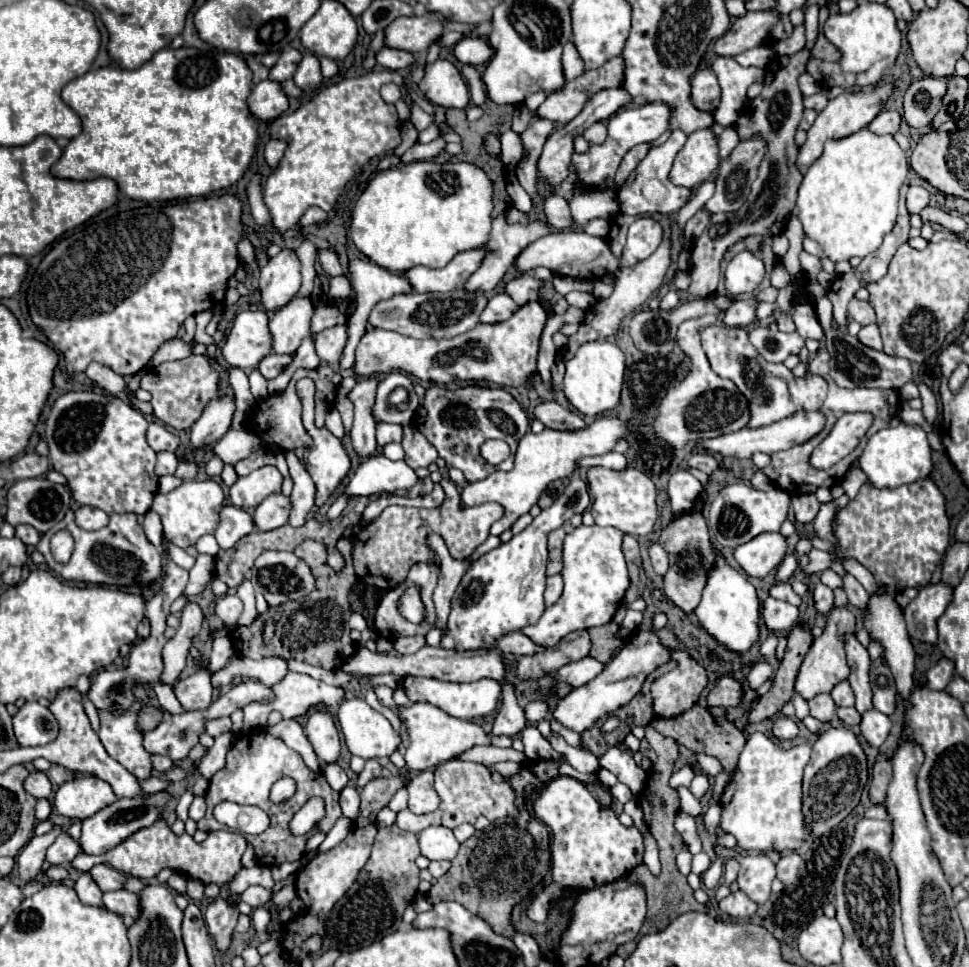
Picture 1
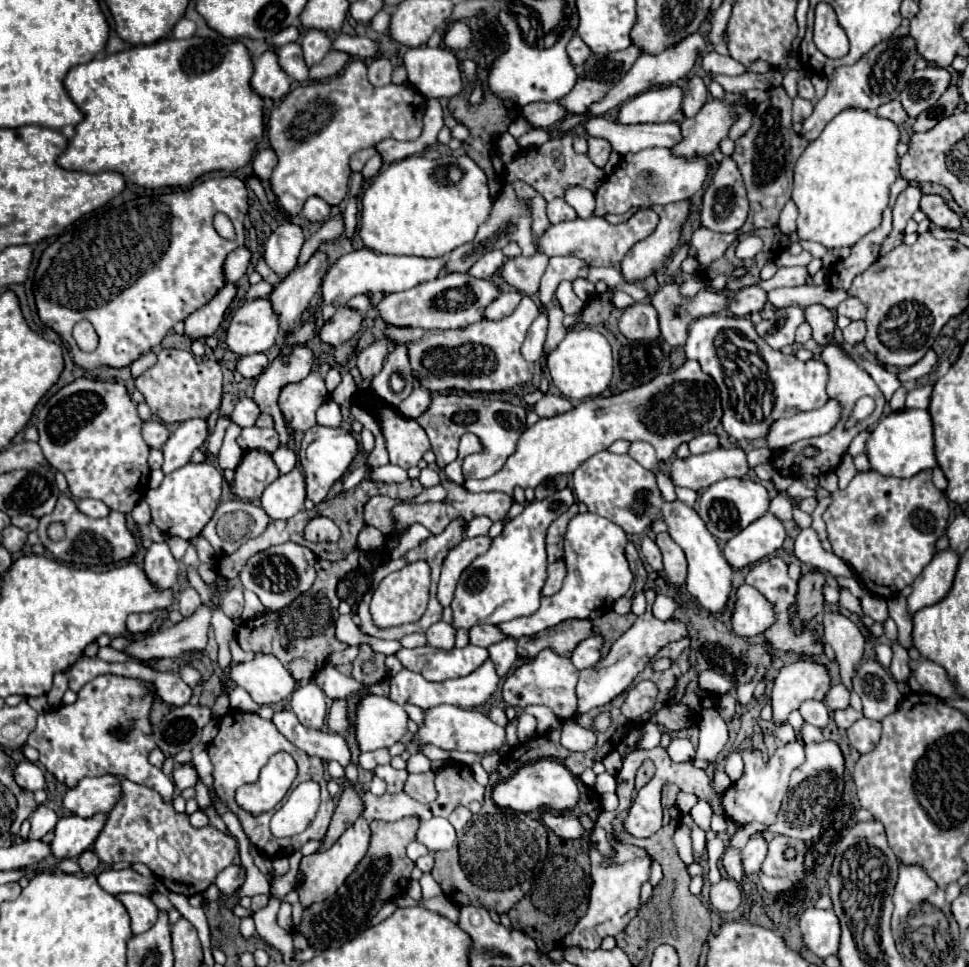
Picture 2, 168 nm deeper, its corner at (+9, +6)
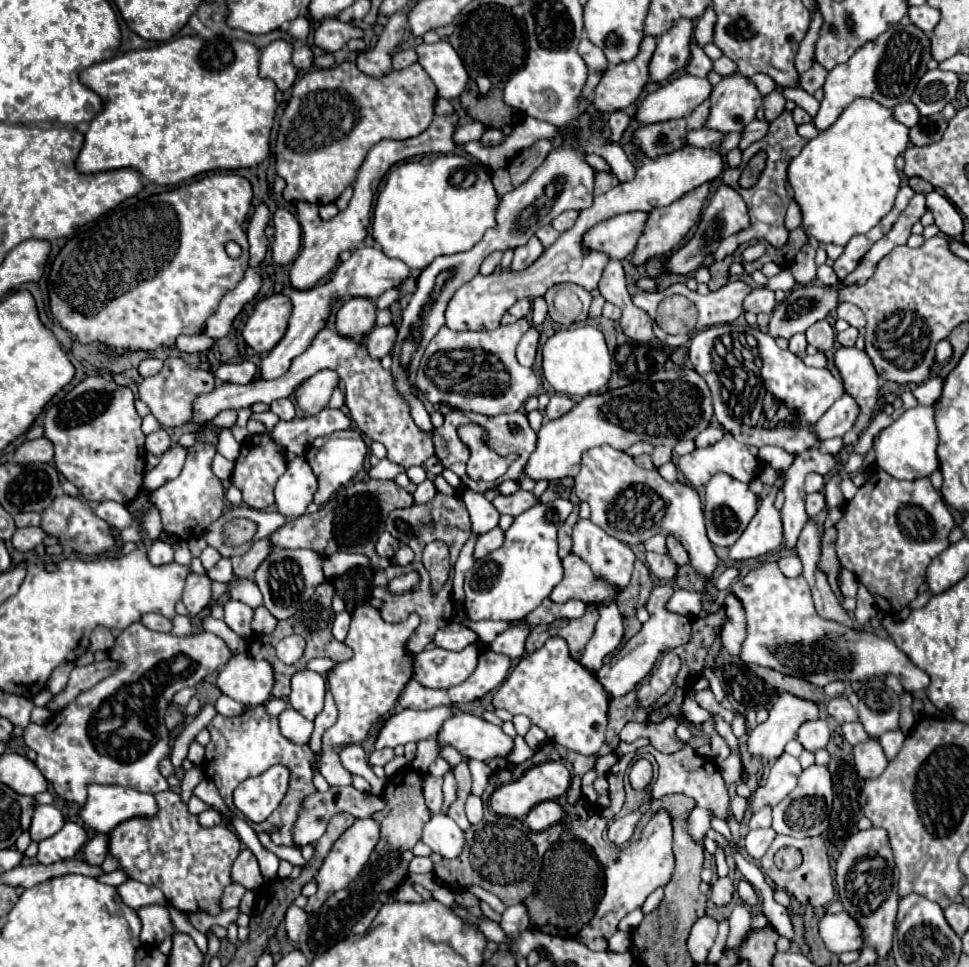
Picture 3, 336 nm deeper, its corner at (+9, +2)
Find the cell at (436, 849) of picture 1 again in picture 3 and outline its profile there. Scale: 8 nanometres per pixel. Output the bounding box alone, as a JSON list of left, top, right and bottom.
[421,814,465,858]

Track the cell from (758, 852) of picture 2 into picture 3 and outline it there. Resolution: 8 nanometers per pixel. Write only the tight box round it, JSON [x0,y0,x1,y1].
[745,828,777,860]

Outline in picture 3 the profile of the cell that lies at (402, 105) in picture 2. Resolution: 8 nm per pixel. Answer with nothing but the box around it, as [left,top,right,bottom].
[275,62,437,204]

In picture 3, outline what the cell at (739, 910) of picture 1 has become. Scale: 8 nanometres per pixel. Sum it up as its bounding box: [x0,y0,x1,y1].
[711,878,735,906]

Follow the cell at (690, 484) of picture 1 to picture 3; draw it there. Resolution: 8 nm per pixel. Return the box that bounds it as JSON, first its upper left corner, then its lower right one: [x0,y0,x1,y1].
[677,434,761,488]

